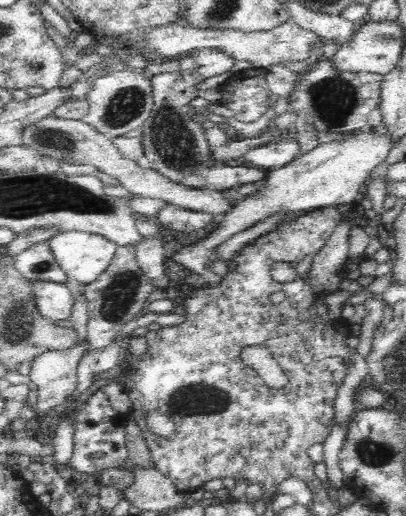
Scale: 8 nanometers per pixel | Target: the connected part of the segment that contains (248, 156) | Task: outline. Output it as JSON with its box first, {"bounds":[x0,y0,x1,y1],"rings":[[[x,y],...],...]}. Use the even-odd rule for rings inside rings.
{"bounds":[240,140,298,170],"rings":[[[296,140],[270,142],[266,146],[250,147],[240,156],[242,165],[264,170],[280,169],[291,163],[294,154],[298,154]]]}

